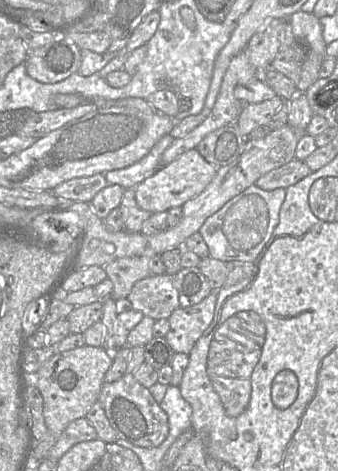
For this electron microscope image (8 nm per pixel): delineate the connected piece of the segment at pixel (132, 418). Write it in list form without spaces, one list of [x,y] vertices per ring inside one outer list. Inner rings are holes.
[[[125,373],[115,382],[105,382],[98,401],[116,431],[118,439],[124,439],[145,448],[157,447],[166,439],[169,432],[166,412],[155,401],[149,388],[137,381],[133,374]]]

